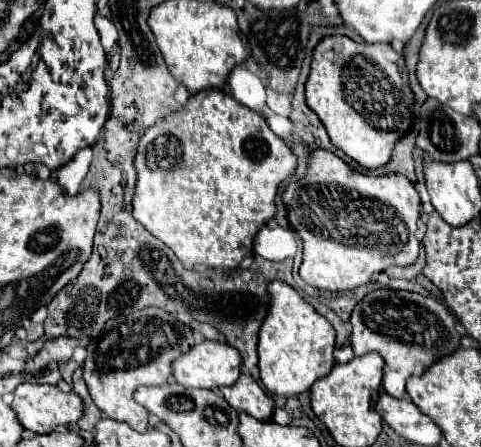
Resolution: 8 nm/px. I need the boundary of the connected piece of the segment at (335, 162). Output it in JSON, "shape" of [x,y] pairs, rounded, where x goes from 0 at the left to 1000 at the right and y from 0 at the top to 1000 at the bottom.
{"shape":[[[680,333],[647,338],[634,396],[617,409],[605,405],[588,427],[601,503],[630,539],[630,588],[622,597],[626,624],[647,642],[676,651],[730,651],[775,629],[775,611],[800,606],[809,593],[838,597],[863,588],[871,570],[871,539],[863,530],[871,454],[871,432],[834,387],[775,396],[734,383],[713,356]]]}

